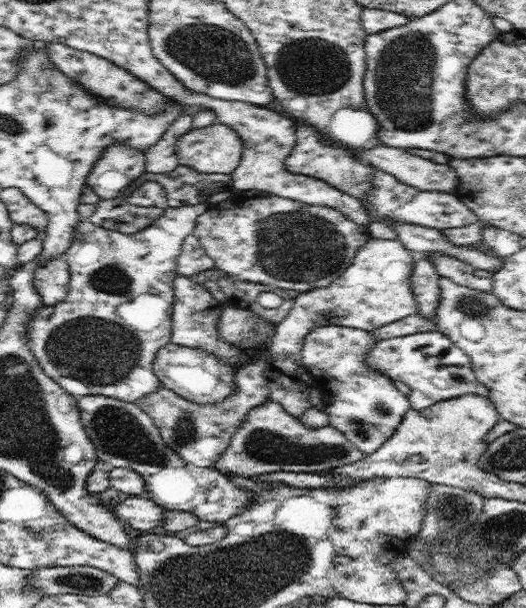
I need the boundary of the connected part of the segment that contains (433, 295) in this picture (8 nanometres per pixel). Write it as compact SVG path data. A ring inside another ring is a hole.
M420 259L414 267L411 276L411 290L417 302L420 315L435 321L436 310L441 302L441 289L439 289L440 276L437 274L435 264L429 259Z

